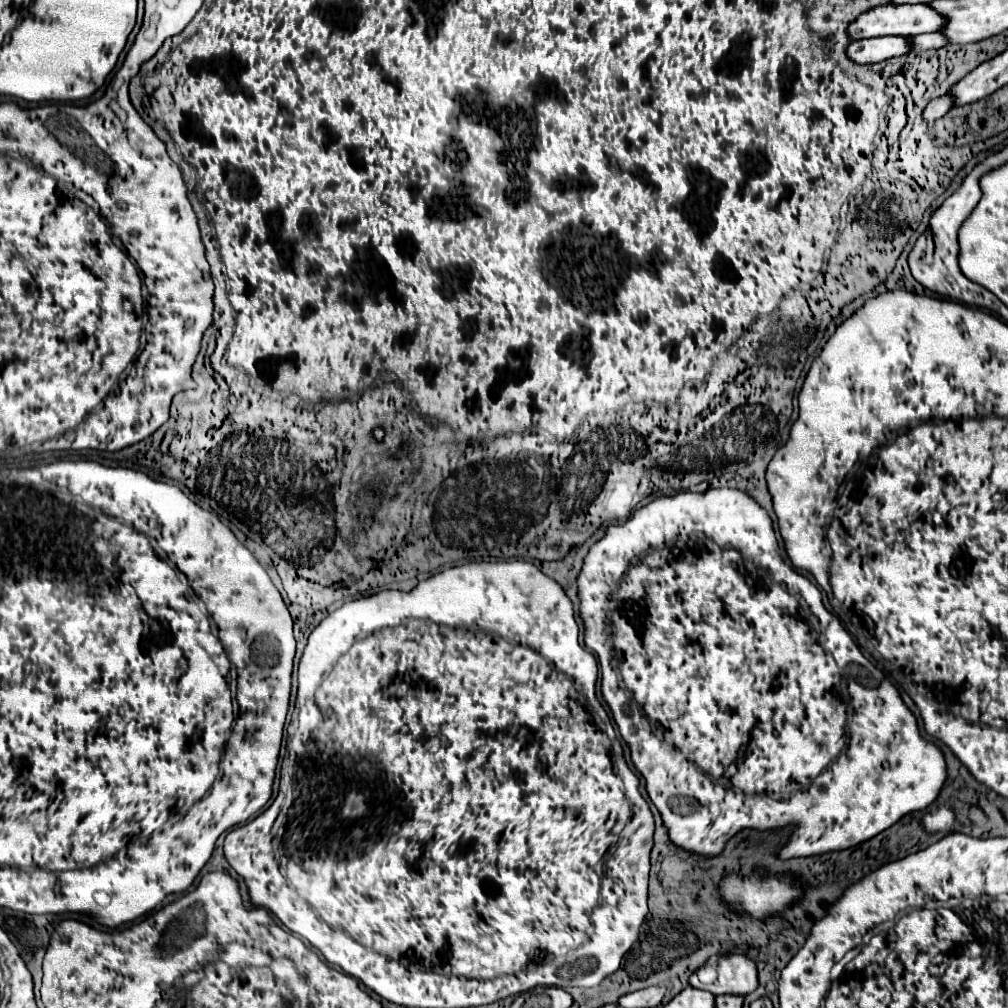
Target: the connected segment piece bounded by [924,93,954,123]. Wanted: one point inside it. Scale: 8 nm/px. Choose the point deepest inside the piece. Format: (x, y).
(940, 105)

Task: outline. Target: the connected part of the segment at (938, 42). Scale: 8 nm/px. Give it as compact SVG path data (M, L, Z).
M924 33L922 37L912 37L918 49L940 49L948 45L948 37L944 33Z

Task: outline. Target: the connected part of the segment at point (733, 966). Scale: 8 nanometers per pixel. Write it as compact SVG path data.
M724 953L708 961L708 965L714 965L714 963L718 965L718 979L712 985L700 983L696 973L692 973L690 977L690 985L696 989L710 991L714 995L724 995L724 993L748 995L758 987L758 969L750 957Z

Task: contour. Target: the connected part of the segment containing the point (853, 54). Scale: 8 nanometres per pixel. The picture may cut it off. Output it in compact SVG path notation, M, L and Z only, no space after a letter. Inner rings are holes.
M876 37L852 41L848 47L848 57L856 63L880 63L890 57L908 55L914 49L908 37Z

